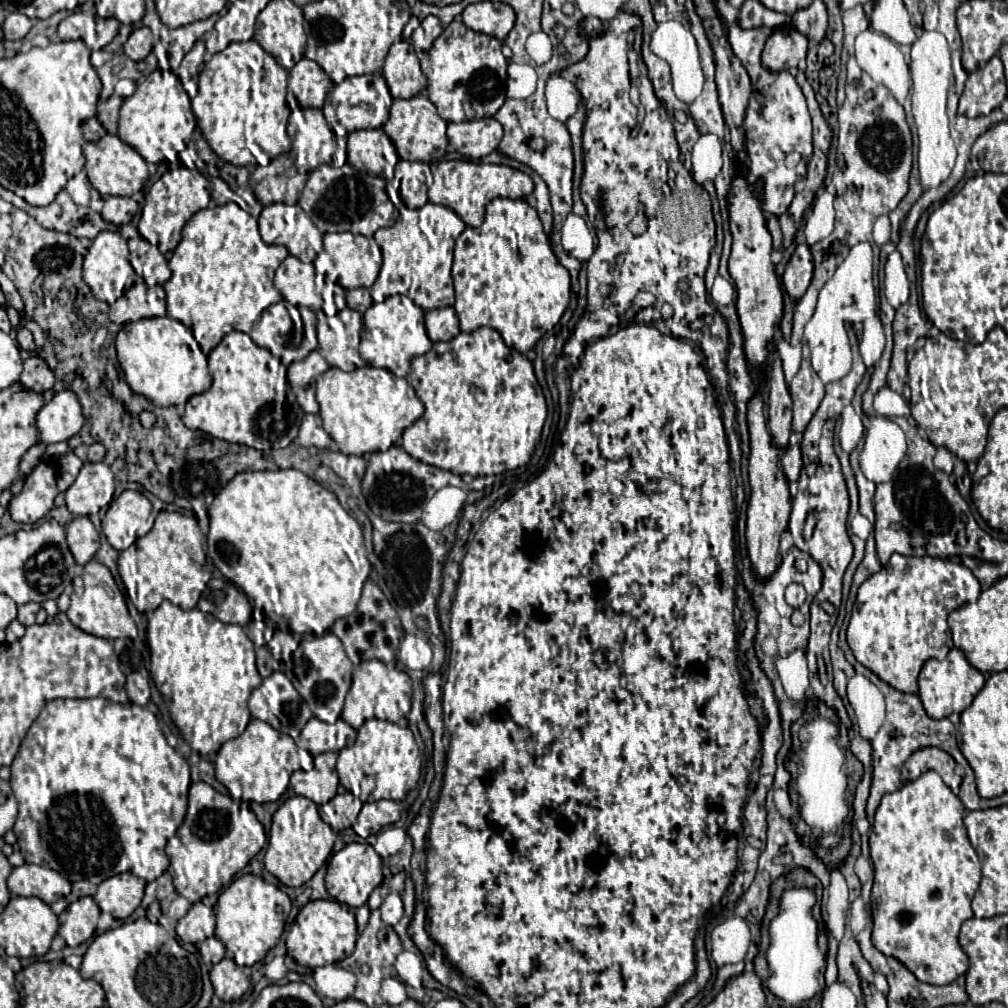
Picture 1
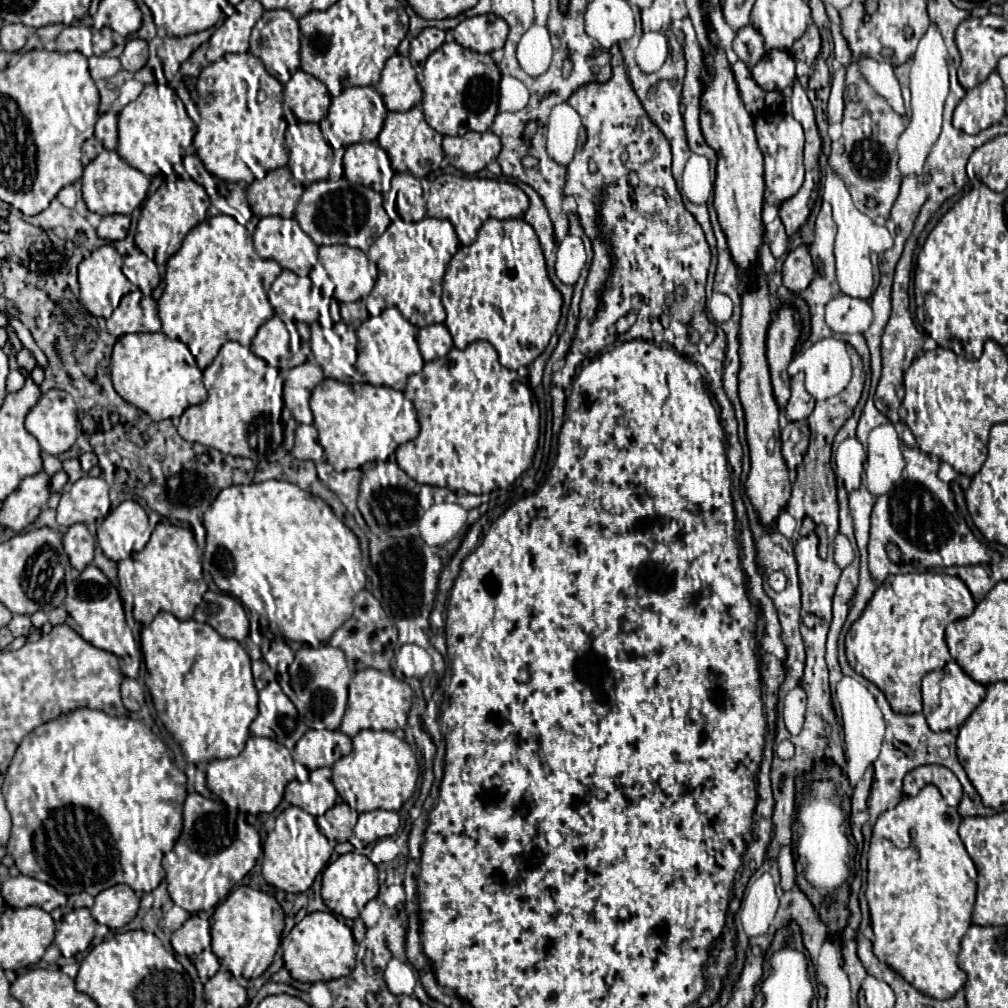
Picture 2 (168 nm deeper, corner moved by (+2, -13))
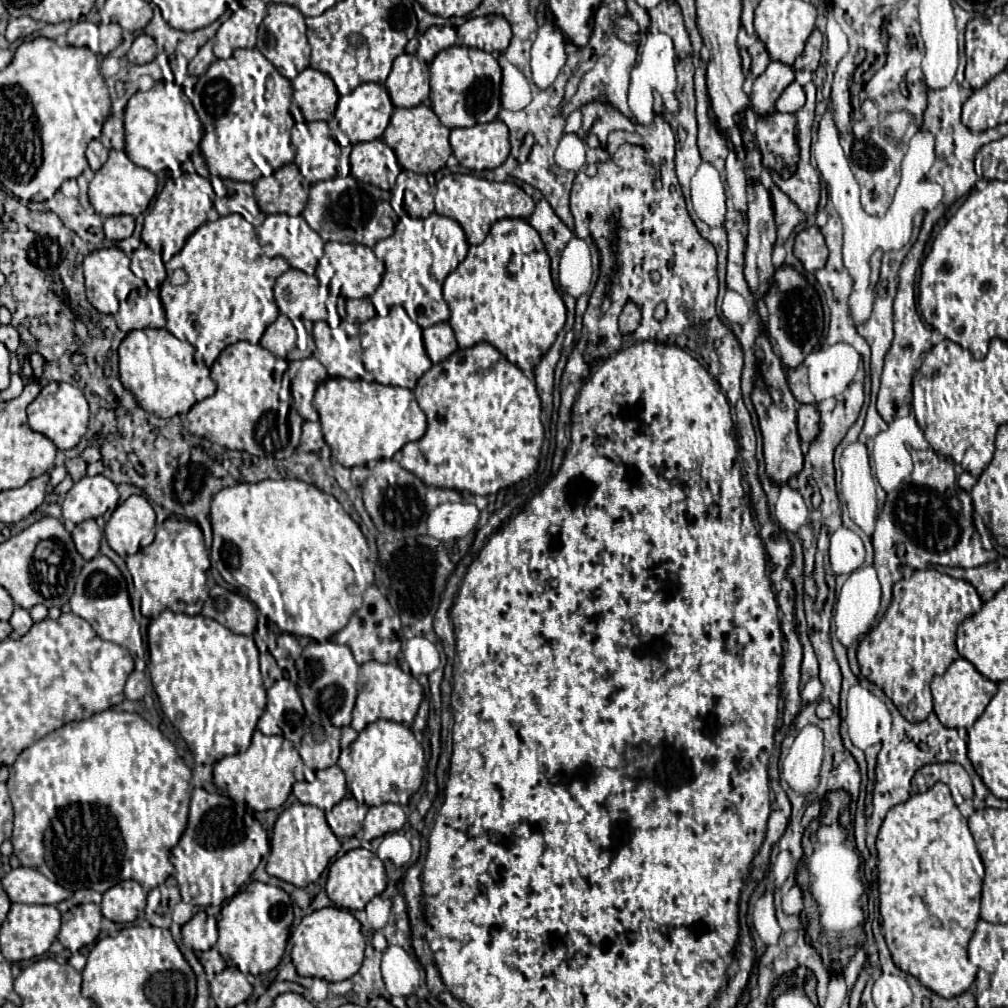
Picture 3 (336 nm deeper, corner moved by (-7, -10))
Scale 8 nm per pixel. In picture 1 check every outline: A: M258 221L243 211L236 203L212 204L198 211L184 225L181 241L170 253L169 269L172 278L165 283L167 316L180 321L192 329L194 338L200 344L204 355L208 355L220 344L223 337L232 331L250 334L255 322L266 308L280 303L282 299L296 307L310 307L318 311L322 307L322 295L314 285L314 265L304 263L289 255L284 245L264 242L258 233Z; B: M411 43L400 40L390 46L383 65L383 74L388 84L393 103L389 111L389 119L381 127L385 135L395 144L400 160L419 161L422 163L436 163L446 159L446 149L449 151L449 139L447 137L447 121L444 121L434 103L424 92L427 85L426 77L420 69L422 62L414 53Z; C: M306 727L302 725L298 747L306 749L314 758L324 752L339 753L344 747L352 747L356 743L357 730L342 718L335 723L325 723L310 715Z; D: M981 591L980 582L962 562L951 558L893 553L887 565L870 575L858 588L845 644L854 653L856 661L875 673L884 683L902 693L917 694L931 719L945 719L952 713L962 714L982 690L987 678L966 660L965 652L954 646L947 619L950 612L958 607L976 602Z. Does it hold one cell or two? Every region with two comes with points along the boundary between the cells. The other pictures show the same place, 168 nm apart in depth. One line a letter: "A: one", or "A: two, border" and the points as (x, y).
A: two, border (288, 253), (275, 269), (272, 282), (283, 298)
B: two, border (424, 92), (415, 94), (410, 98), (393, 98)
C: one
D: two, border (954, 647), (943, 658), (930, 658), (921, 667), (916, 679), (917, 694)

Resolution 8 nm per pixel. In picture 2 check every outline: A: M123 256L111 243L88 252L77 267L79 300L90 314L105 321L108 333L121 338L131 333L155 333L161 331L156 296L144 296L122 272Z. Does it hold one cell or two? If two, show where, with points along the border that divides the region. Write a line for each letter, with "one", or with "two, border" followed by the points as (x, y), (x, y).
A: two, border (135, 288), (119, 300), (118, 304), (104, 320)

